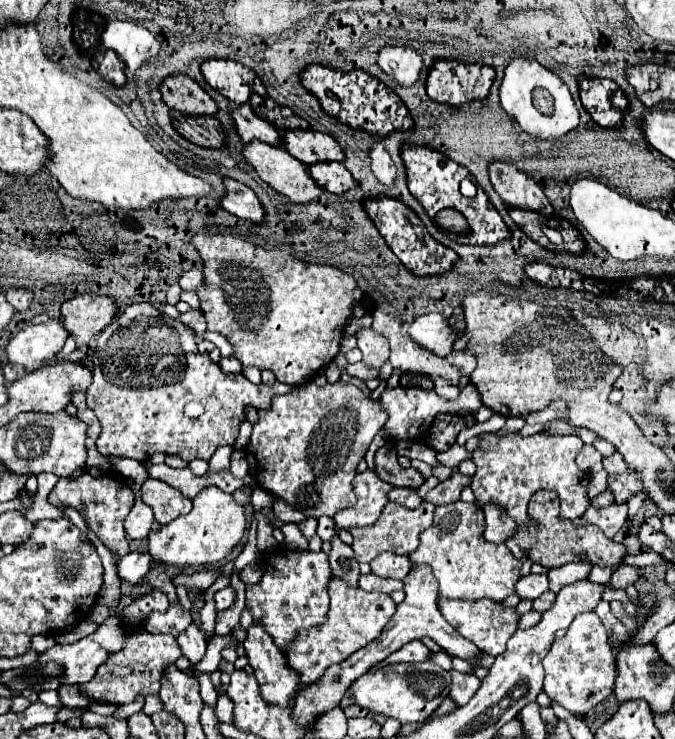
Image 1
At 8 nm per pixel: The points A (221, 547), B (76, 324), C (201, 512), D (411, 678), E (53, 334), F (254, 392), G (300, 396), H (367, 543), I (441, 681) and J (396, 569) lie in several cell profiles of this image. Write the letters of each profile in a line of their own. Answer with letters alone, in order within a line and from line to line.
A C
B
D I
E
F
G
H
J

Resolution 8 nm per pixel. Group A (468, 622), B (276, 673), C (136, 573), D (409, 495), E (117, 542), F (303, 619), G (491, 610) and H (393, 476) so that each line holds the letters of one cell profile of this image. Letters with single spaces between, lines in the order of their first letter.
A G
B
C
D
E
F
H

